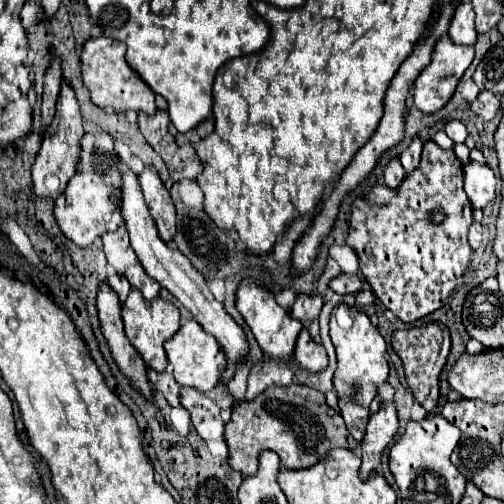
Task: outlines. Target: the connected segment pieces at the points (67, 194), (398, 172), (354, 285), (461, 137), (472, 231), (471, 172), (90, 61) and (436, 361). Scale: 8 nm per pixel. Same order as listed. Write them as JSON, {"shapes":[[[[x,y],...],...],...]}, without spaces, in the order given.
{"shapes":[[[[85,132],[79,142],[81,154],[77,162],[77,174],[69,180],[65,192],[55,200],[53,216],[61,232],[73,240],[77,246],[91,246],[101,234],[113,232],[123,224],[119,208],[119,156],[113,148],[113,136],[107,132],[93,134]]],[[[391,158],[385,164],[383,176],[385,176],[385,182],[387,182],[389,188],[399,188],[399,182],[403,182],[403,178],[405,178],[405,170],[403,170],[399,158]]],[[[341,272],[339,276],[335,276],[331,282],[329,282],[329,288],[337,294],[357,294],[363,284],[361,284],[361,278],[357,274],[345,274]]],[[[449,120],[445,124],[445,132],[453,142],[465,142],[465,138],[467,138],[467,130],[465,130],[463,122],[459,122],[459,120]]],[[[473,222],[471,228],[469,228],[469,244],[473,246],[473,250],[477,250],[481,246],[481,240],[483,240],[483,230],[481,230],[481,224]]],[[[469,162],[463,166],[465,172],[465,192],[473,204],[473,208],[485,208],[495,200],[495,174],[487,164]]],[[[107,36],[89,38],[83,46],[81,54],[81,70],[83,70],[83,82],[91,94],[91,102],[99,108],[111,106],[115,112],[145,112],[153,116],[157,112],[155,106],[155,94],[153,90],[129,68],[125,62],[125,46],[123,42]]],[[[429,322],[427,326],[411,328],[411,330],[397,330],[391,340],[393,350],[399,354],[407,378],[407,386],[411,388],[415,400],[431,412],[439,400],[439,374],[445,366],[449,348],[451,348],[451,338],[449,338],[449,328],[439,324],[439,322]]]]}

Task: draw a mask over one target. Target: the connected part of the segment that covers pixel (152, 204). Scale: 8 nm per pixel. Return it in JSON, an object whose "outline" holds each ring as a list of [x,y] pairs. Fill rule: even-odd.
{"outline":[[[145,166],[145,170],[137,178],[145,196],[145,204],[151,212],[151,218],[155,220],[159,238],[163,242],[171,242],[175,234],[175,206],[169,192],[163,188],[163,182],[159,180],[153,166]]]}

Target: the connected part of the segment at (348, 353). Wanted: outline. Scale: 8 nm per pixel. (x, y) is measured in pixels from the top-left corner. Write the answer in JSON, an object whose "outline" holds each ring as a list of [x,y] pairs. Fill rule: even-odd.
{"outline":[[[345,306],[333,310],[331,322],[329,322],[329,336],[337,352],[337,370],[333,374],[333,386],[339,396],[339,410],[347,424],[349,434],[361,442],[365,436],[367,420],[369,420],[369,404],[377,396],[377,386],[383,384],[389,374],[389,364],[385,358],[387,344],[383,336],[379,334],[379,330],[369,322],[369,316],[365,312],[359,312],[355,308],[345,308]],[[341,310],[345,310],[347,316],[351,318],[351,326],[337,322],[335,312],[341,312]]]}

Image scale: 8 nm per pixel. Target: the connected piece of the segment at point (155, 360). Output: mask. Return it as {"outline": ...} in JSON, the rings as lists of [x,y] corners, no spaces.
{"outline":[[[133,288],[127,296],[127,300],[123,302],[121,316],[123,316],[123,322],[125,322],[125,334],[131,340],[131,344],[135,346],[135,350],[141,354],[145,364],[149,368],[153,368],[155,372],[163,372],[165,366],[167,366],[167,356],[165,356],[163,342],[179,330],[179,310],[177,310],[177,306],[167,302],[167,300],[161,300],[161,298],[145,300],[139,294],[139,290]]]}

